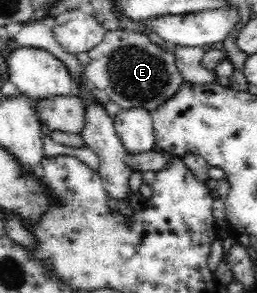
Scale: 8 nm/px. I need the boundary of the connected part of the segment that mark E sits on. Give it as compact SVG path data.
M125 29L109 30L103 41L88 52L91 62L84 76L94 84L94 88L116 102L122 110L140 106L145 110L155 110L163 104L184 82L171 52L166 52L153 44L147 36Z

